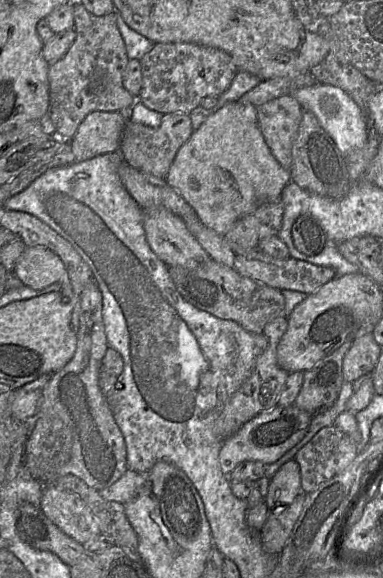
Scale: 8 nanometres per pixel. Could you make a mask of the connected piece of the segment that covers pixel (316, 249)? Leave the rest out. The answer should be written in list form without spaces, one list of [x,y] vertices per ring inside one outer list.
[[[307,214],[300,215],[294,221],[291,236],[295,247],[309,256],[315,256],[322,252],[328,241],[319,222]]]

